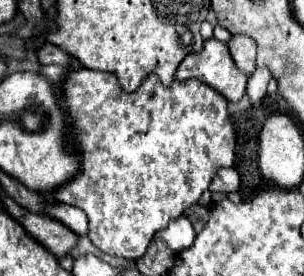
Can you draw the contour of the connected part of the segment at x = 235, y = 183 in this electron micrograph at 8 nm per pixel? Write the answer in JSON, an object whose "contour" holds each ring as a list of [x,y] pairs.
{"contour":[[[220,168],[210,184],[212,192],[236,192],[240,186],[240,176],[234,168]]]}

